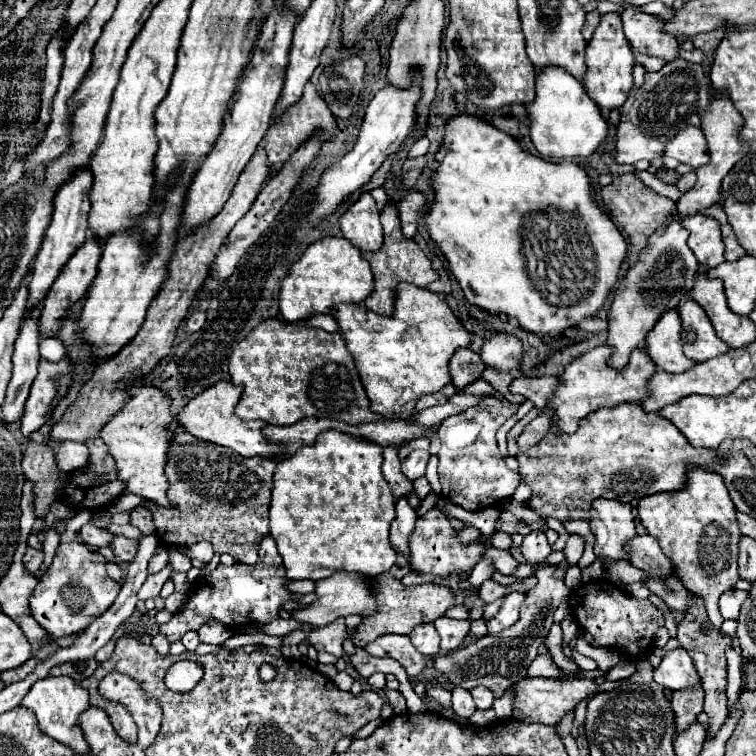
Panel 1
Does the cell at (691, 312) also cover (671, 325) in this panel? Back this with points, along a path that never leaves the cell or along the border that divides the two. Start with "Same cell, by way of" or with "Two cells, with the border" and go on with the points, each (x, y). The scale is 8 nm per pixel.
Two cells, with the border (677, 307), (682, 319), (683, 330), (681, 331), (681, 341), (683, 346), (683, 353), (688, 358), (690, 358), (690, 360), (693, 360), (693, 363)

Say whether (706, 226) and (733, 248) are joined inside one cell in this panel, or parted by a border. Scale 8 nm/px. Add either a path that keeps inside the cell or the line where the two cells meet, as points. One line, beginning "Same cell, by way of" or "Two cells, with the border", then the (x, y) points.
Two cells, with the border (721, 226), (722, 240), (725, 246), (725, 261)

